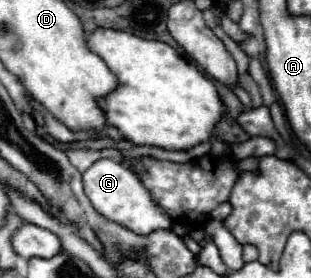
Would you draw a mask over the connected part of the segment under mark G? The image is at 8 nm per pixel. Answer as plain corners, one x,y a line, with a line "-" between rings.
98,159
84,171
84,191
100,215
138,235
170,229
174,223
170,217
166,217
166,211
150,197
150,191
142,185
142,179
132,169
114,159

